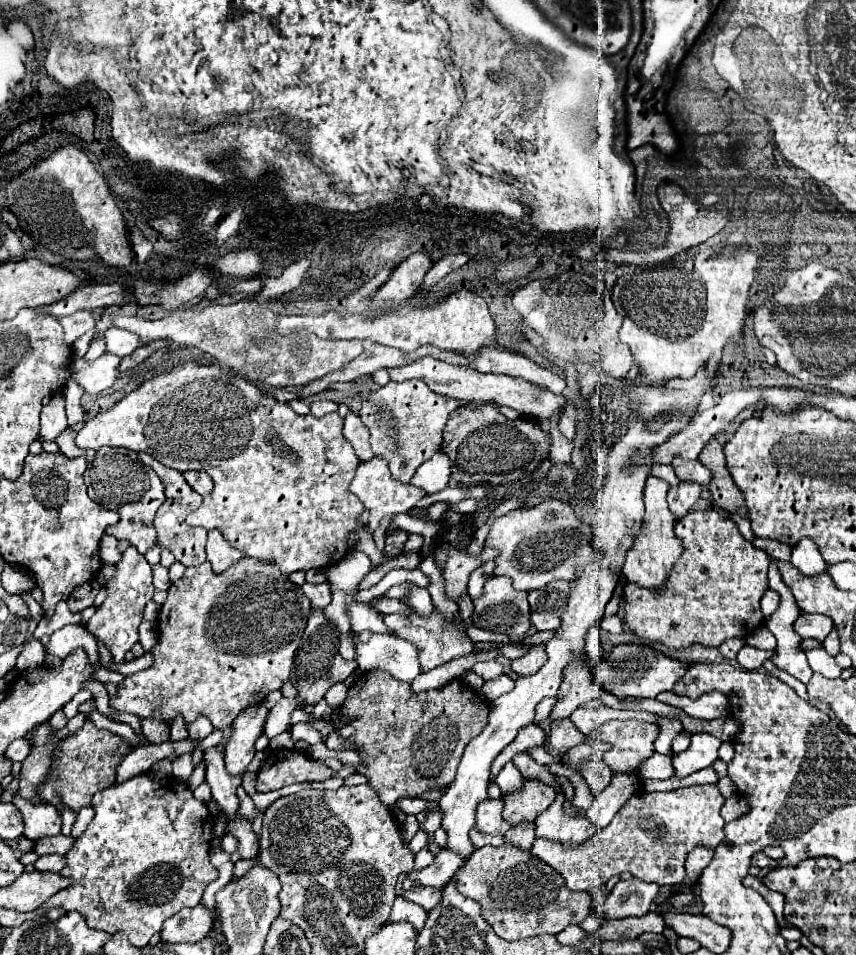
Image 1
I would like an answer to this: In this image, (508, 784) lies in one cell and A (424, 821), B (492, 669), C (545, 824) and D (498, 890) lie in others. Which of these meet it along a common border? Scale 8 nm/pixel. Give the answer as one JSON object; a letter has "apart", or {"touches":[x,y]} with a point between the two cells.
{"A":"apart","B":"apart","C":"apart","D":"apart"}

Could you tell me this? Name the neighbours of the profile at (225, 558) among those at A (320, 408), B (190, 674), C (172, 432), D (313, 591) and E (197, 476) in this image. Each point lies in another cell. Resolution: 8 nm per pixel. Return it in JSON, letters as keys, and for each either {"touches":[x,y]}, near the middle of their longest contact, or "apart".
{"A":"apart","B":{"touches":[225,569]},"C":{"touches":[227,540]},"D":"apart","E":"apart"}

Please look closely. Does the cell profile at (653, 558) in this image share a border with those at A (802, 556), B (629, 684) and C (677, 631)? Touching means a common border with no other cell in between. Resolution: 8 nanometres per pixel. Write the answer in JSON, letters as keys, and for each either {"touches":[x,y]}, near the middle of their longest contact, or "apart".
{"A":"apart","B":"apart","C":{"touches":[673,567]}}

